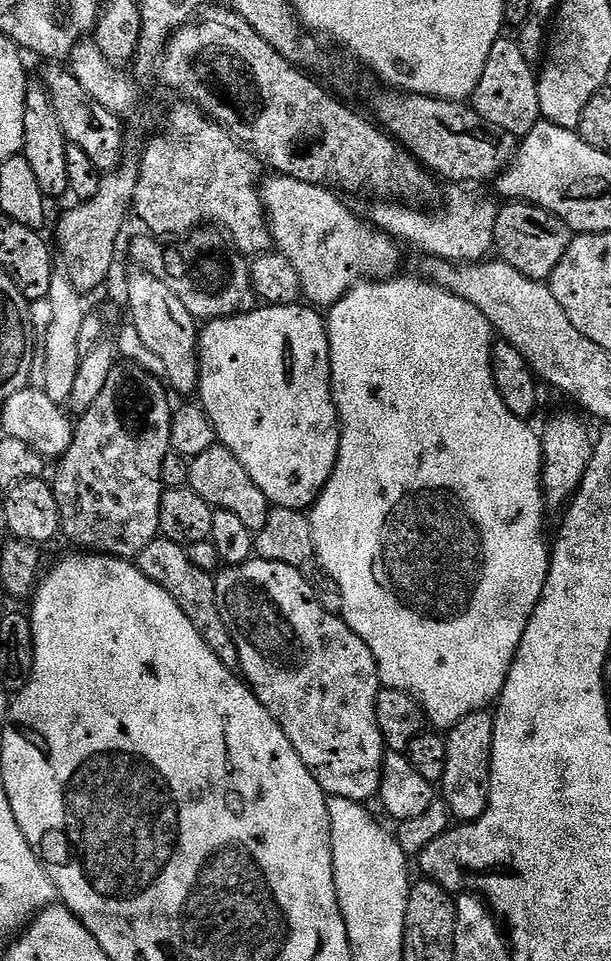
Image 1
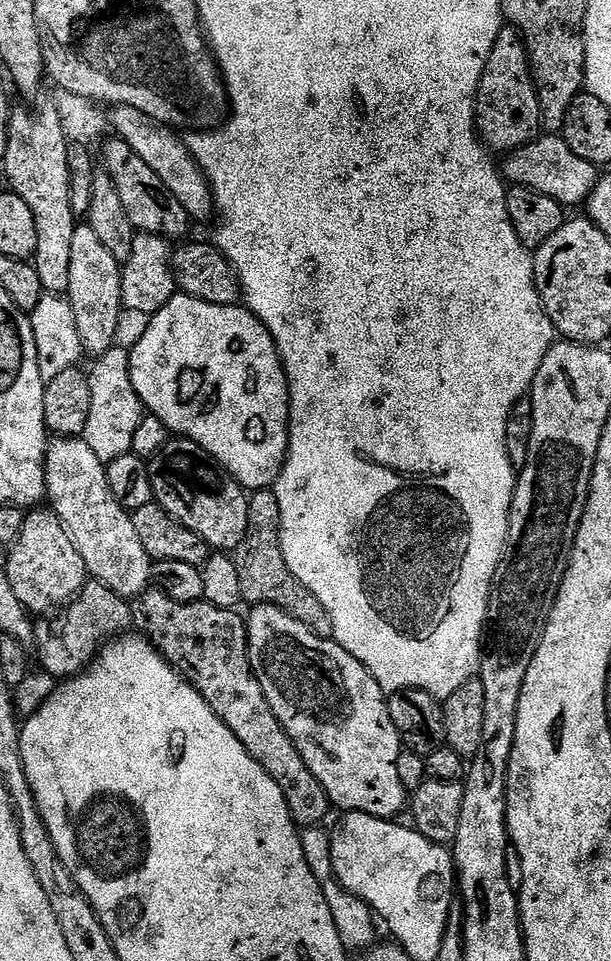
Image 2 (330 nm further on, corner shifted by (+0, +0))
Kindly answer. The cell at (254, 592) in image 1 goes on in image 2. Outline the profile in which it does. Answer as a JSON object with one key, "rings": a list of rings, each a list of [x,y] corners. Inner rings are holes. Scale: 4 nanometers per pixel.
{"rings":[[[259,604],[246,616],[250,666],[270,702],[270,710],[294,742],[310,774],[324,787],[329,801],[340,810],[365,812],[380,819],[392,820],[406,808],[406,789],[398,778],[398,758],[402,751],[400,731],[390,718],[385,689],[373,678],[362,662],[319,631],[294,619],[272,604]]]}

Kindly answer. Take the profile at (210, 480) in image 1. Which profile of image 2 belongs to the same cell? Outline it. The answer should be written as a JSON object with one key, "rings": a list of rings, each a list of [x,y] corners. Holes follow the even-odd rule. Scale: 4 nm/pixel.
{"rings":[[[182,438],[180,446],[180,466],[184,472],[194,472],[204,478],[216,478],[220,484],[216,486],[214,496],[204,496],[202,494],[192,494],[190,490],[176,486],[172,482],[162,482],[155,480],[152,484],[152,499],[158,502],[161,508],[171,509],[177,522],[184,524],[200,535],[212,550],[233,550],[243,542],[244,535],[248,528],[248,503],[249,493],[240,487],[239,482],[229,476],[207,452],[202,451],[193,440]]]}

